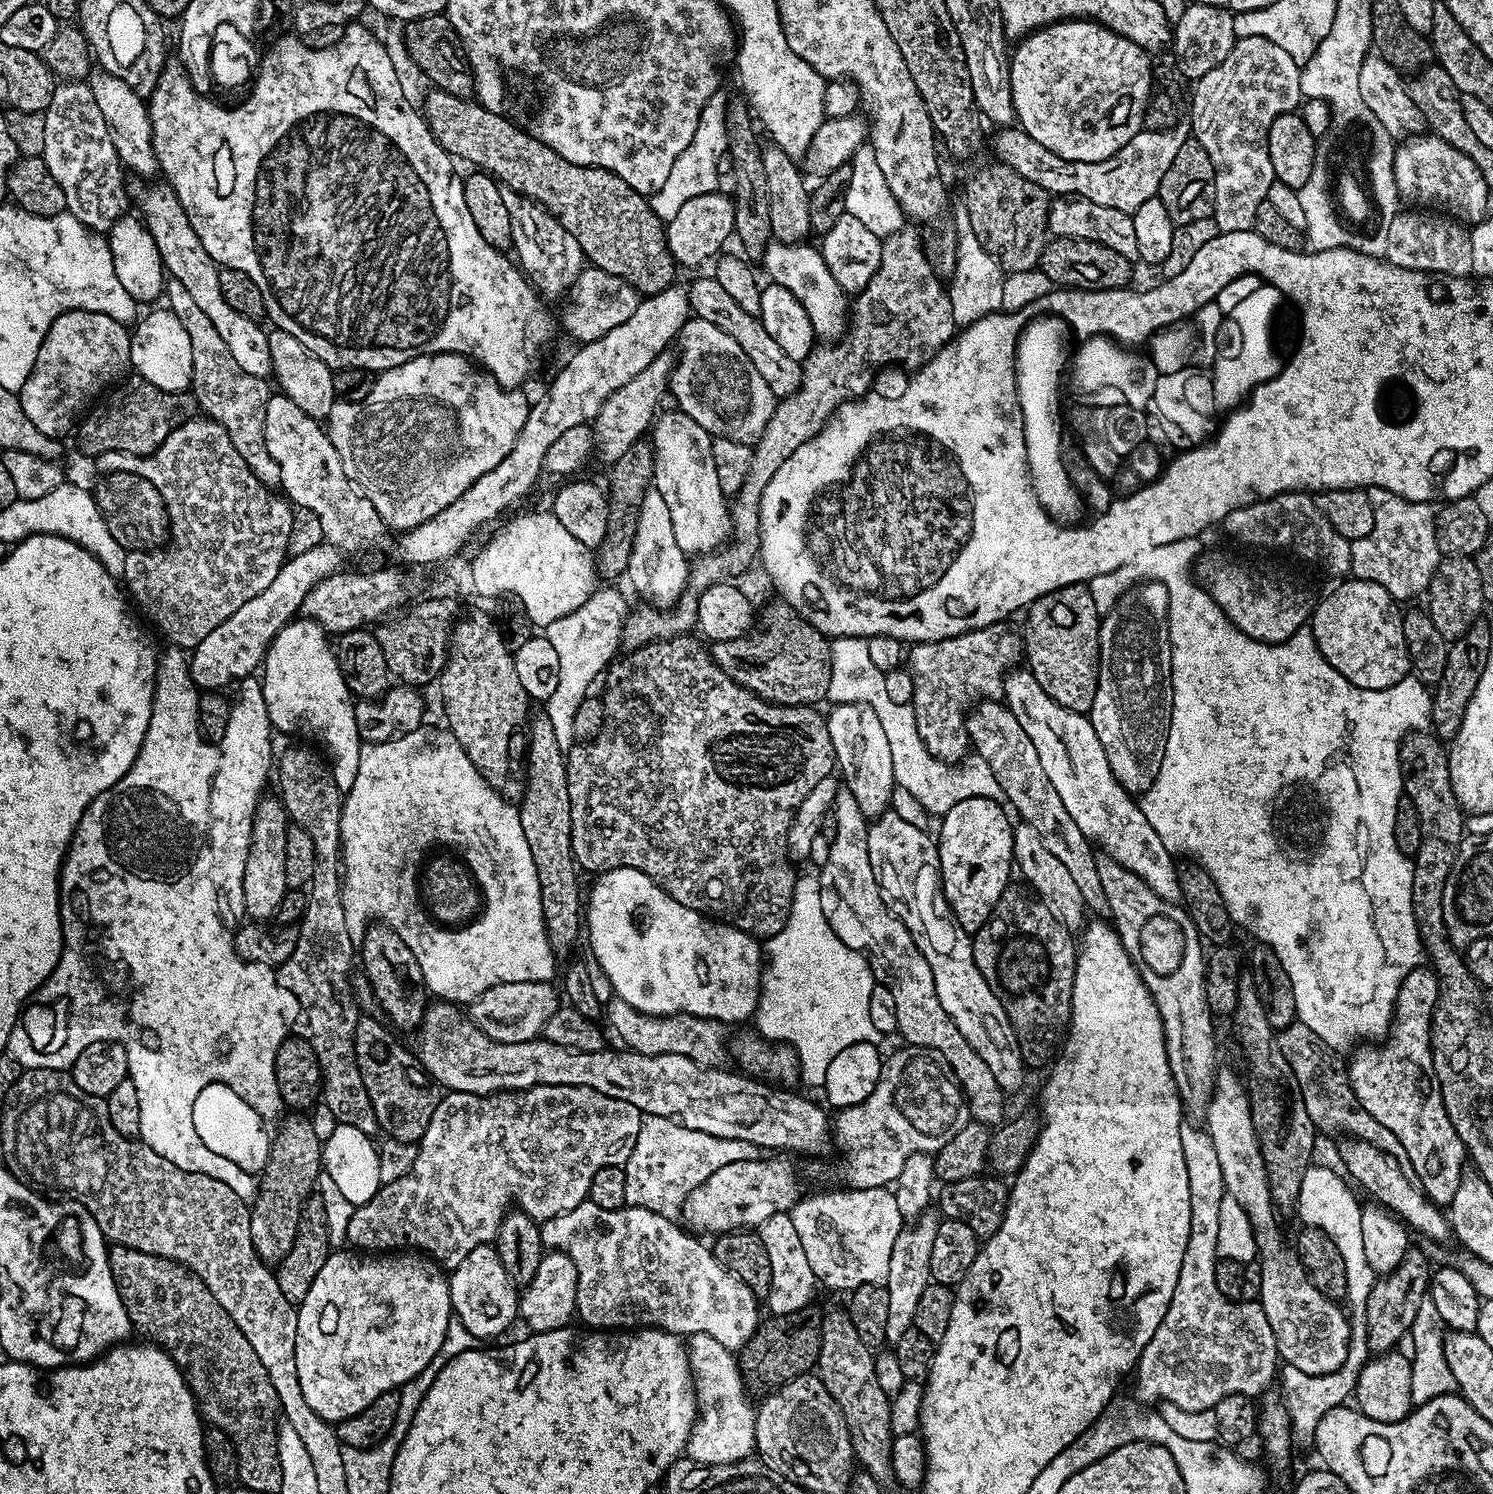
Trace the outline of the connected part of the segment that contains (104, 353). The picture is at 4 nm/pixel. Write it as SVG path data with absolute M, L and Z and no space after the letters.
M81 308L64 312L50 326L50 330L38 350L38 358L34 362L32 376L26 378L22 390L18 393L22 410L26 410L26 418L30 418L30 422L34 422L34 426L38 426L38 430L42 430L42 434L47 436L60 438L63 437L63 432L71 433L74 428L72 419L76 415L79 417L89 407L88 400L94 399L107 384L115 385L121 379L119 376L124 371L129 371L131 345L132 337L129 329L114 318L110 318L110 314L87 312Z

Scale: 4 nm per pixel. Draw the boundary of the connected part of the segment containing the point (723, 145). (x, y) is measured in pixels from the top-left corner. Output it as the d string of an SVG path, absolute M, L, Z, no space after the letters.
M719 95L711 96L698 118L698 130L694 130L694 138L682 154L678 154L678 162L670 169L670 175L662 190L653 192L650 203L654 214L662 221L669 222L678 214L681 206L686 200L694 198L695 195L706 194L717 191L718 182L721 176L718 172L718 158L721 158L728 151L728 114L725 101L720 101Z

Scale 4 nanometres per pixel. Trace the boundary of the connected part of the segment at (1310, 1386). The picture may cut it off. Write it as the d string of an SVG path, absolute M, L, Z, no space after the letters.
M1353 1315L1350 1320L1350 1339L1348 1342L1348 1357L1344 1360L1344 1367L1330 1375L1308 1375L1305 1371L1288 1365L1280 1370L1280 1383L1282 1382L1282 1403L1291 1419L1292 1437L1295 1443L1308 1445L1315 1439L1318 1422L1334 1408L1341 1407L1355 1393L1355 1373L1348 1374L1350 1368L1359 1370L1369 1359L1368 1335L1364 1325L1363 1315Z

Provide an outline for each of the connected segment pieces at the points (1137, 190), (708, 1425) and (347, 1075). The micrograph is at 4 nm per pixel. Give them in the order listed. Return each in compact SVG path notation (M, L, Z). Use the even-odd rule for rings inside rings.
M1177 123L1174 128L1163 130L1142 130L1118 154L1102 162L1074 162L1046 150L1039 142L1034 142L1019 126L1004 126L996 136L995 159L1001 164L1010 166L1022 178L1044 188L1056 196L1081 196L1098 202L1098 206L1110 206L1129 214L1138 210L1138 206L1147 199L1155 197L1160 191L1160 183L1170 170L1170 162L1178 155L1178 150L1190 139L1190 128L1187 123Z
M694 1334L686 1344L688 1353L688 1368L692 1371L694 1391L698 1405L698 1415L692 1425L692 1433L688 1436L686 1456L698 1464L736 1464L747 1460L757 1451L756 1449L756 1408L748 1401L744 1393L746 1377L740 1371L740 1363L733 1349L722 1346L710 1334Z
M292 746L286 749L276 760L276 775L278 774L278 793L281 804L287 812L291 823L310 835L314 845L314 872L307 892L307 910L299 925L300 937L298 946L294 946L294 954L286 958L275 969L276 987L285 997L293 996L300 1012L291 1013L291 1035L301 1036L314 1046L314 1054L318 1054L320 1074L322 1077L322 1102L330 1106L337 1124L349 1124L362 1134L375 1137L380 1132L380 1123L374 1114L374 1106L370 1102L370 1094L366 1094L366 1082L362 1082L362 1074L356 1061L354 1034L356 1024L362 1015L361 1009L356 1009L356 996L352 993L352 984L348 981L348 971L354 964L354 941L350 938L350 930L346 930L346 914L344 913L344 897L342 895L342 865L341 850L341 814L343 812L343 797L331 771L331 767L312 750L302 746Z

